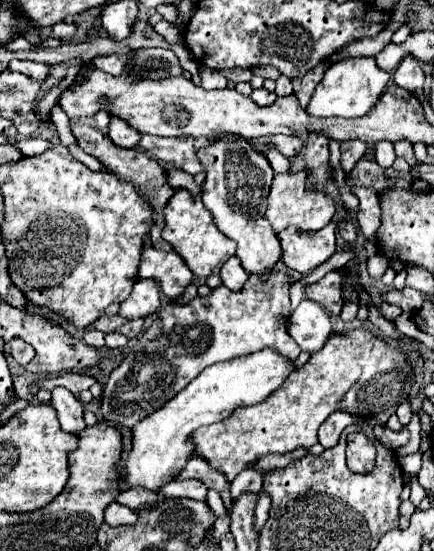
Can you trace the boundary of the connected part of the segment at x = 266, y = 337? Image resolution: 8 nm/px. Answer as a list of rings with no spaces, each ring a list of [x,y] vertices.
[[[268,271],[266,279],[260,275],[248,275],[248,283],[240,291],[230,291],[220,285],[212,289],[208,297],[196,297],[188,305],[168,303],[162,311],[158,311],[152,325],[136,339],[128,357],[116,367],[104,387],[102,397],[102,415],[106,421],[116,427],[132,427],[142,417],[152,415],[156,409],[164,407],[178,391],[182,391],[194,377],[198,377],[208,365],[218,361],[230,361],[240,355],[248,355],[260,351],[264,347],[272,347],[286,355],[288,359],[296,359],[300,355],[300,347],[290,339],[286,331],[286,321],[290,315],[290,277],[282,271]]]

